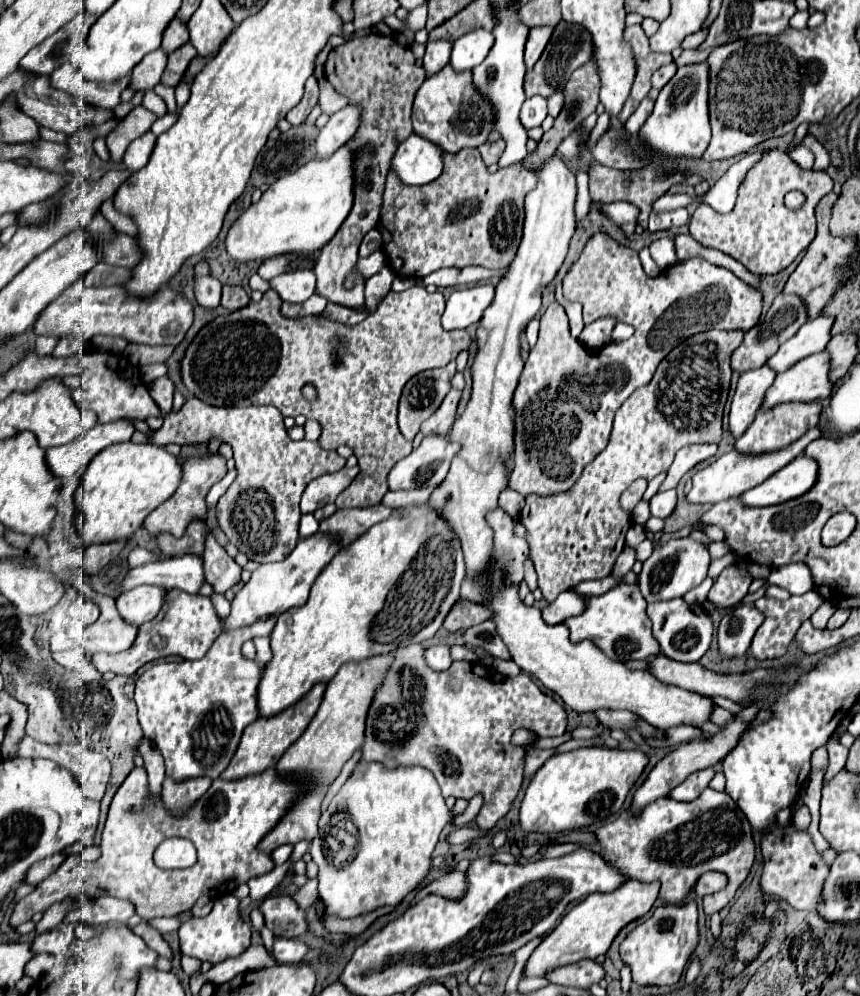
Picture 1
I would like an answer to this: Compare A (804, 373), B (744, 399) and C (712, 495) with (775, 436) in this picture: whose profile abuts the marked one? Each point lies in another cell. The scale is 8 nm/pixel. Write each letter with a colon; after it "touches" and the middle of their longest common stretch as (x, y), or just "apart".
A: touches (791, 401)
B: touches (749, 425)
C: touches (779, 449)

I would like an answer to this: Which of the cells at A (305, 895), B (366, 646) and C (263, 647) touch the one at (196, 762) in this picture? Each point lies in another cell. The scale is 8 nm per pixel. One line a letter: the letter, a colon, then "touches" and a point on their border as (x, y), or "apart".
A: apart
B: touches (257, 692)
C: touches (261, 636)

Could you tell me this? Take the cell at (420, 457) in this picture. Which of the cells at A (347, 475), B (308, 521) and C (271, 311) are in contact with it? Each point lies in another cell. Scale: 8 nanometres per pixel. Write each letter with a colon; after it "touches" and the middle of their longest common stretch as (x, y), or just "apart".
A: apart
B: apart
C: touches (393, 466)

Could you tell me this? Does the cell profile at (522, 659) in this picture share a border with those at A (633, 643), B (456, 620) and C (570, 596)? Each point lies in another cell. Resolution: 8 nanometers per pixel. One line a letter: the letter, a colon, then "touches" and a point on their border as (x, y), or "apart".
A: touches (592, 643)
B: touches (491, 610)
C: touches (547, 623)

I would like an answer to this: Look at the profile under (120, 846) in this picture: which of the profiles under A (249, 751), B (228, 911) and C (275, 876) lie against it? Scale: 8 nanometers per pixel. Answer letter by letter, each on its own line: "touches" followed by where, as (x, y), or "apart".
A: touches (247, 776)
B: touches (222, 895)
C: touches (260, 874)

